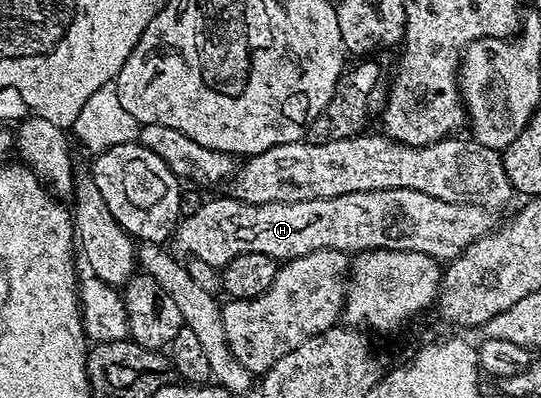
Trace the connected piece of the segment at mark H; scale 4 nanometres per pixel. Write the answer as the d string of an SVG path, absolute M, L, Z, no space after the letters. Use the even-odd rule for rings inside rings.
M387 188L386 190L366 190L354 194L342 194L334 198L318 198L302 202L270 202L269 204L247 204L241 200L208 200L201 208L185 215L176 225L174 245L177 253L185 252L185 257L202 259L210 266L223 269L234 257L247 252L266 254L277 262L287 262L317 252L323 248L333 248L339 252L359 254L373 252L376 248L398 250L399 252L421 252L434 256L441 262L451 262L465 248L493 231L493 213L482 206L442 202L442 198L430 198L422 190Z

